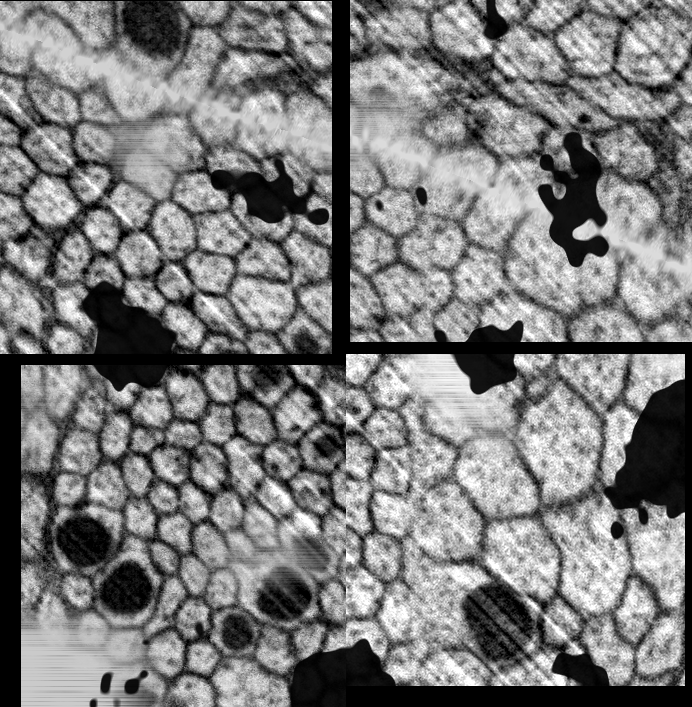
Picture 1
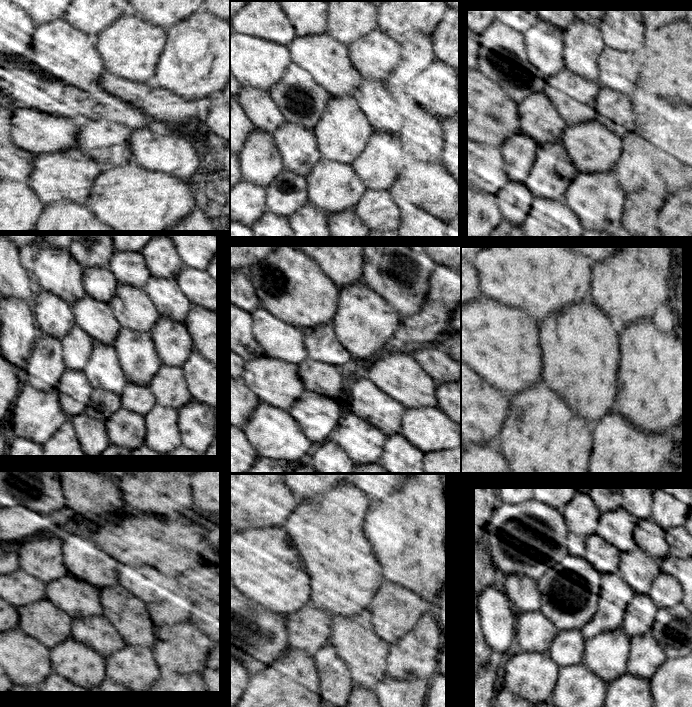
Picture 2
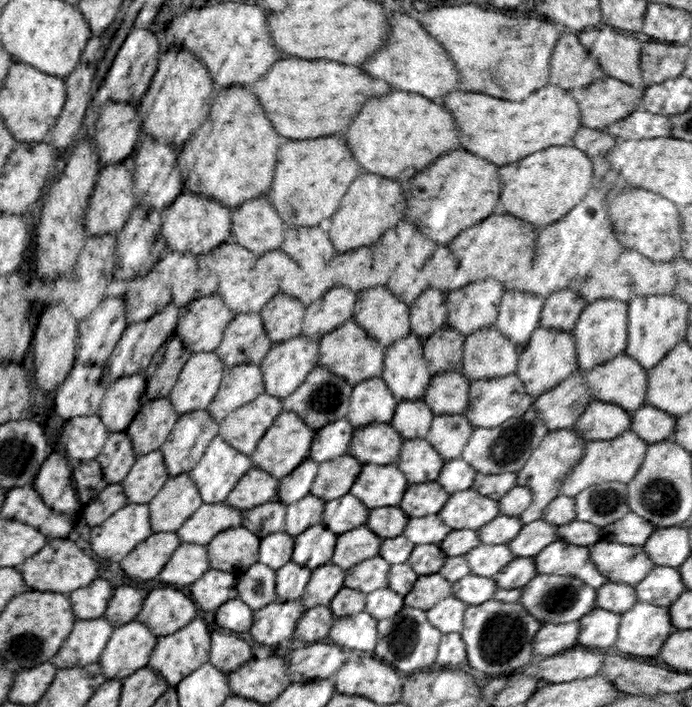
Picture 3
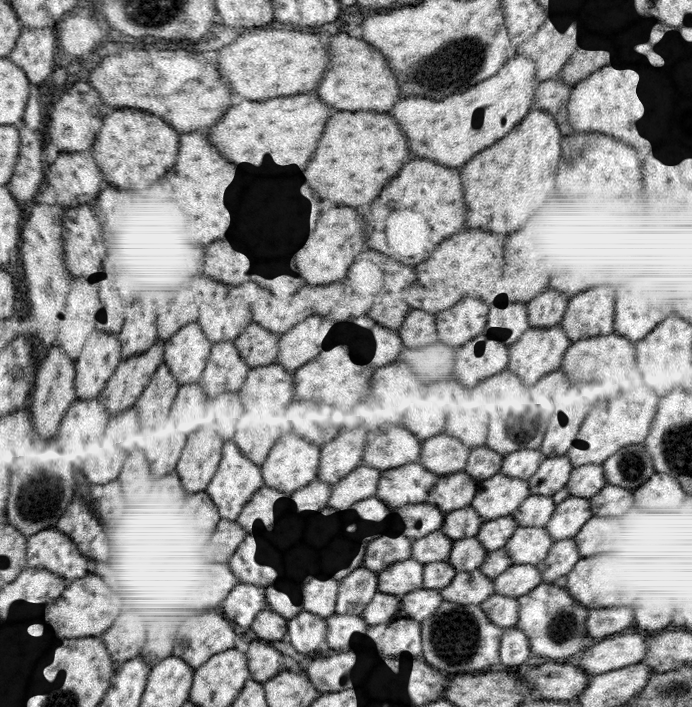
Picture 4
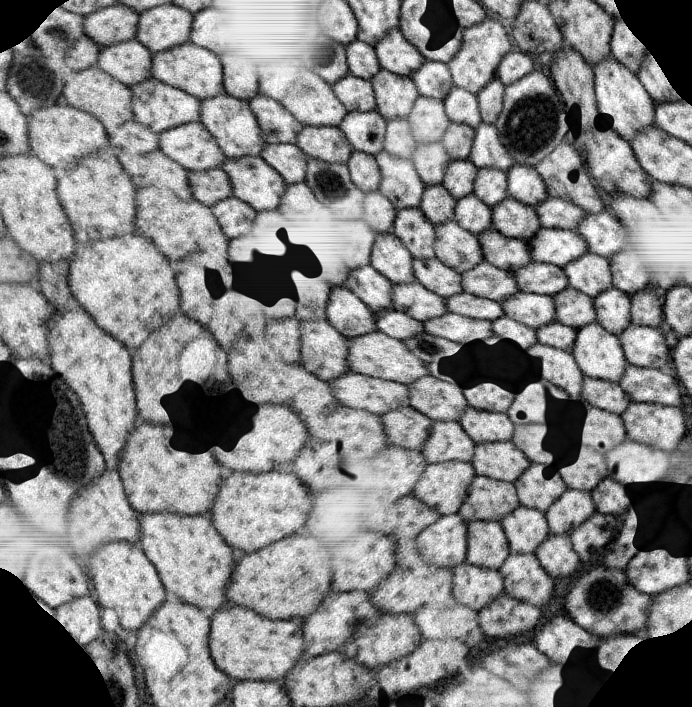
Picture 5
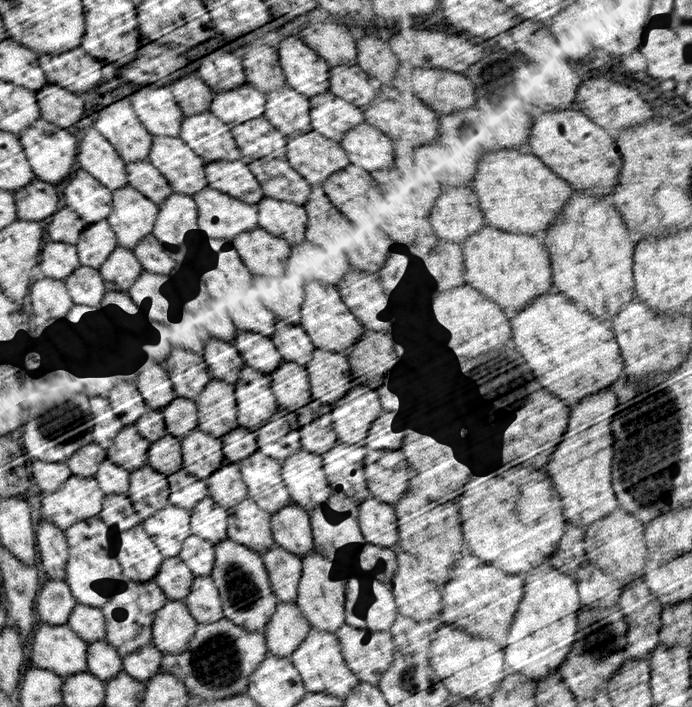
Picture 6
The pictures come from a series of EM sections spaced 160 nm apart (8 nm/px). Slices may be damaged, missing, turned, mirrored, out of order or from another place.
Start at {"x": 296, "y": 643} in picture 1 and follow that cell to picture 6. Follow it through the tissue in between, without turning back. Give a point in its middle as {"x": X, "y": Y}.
{"x": 283, "y": 569}

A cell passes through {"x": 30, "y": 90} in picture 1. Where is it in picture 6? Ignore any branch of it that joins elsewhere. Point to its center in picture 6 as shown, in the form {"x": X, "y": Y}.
{"x": 1, "y": 59}

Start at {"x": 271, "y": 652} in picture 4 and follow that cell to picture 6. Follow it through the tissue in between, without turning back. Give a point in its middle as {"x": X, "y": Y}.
{"x": 38, "y": 202}

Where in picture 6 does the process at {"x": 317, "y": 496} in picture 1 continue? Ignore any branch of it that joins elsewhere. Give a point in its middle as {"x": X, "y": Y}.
{"x": 278, "y": 439}

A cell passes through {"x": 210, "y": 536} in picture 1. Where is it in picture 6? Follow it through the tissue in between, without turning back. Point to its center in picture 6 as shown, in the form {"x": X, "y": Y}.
{"x": 185, "y": 492}

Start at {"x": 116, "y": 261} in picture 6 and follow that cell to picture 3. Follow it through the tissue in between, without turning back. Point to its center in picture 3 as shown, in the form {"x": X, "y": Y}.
{"x": 274, "y": 551}

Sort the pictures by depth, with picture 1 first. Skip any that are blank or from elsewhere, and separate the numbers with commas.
1, 2, 3, 4, 5, 6

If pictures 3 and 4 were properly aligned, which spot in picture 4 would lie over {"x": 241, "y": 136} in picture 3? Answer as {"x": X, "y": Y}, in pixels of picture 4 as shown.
{"x": 220, "y": 174}

